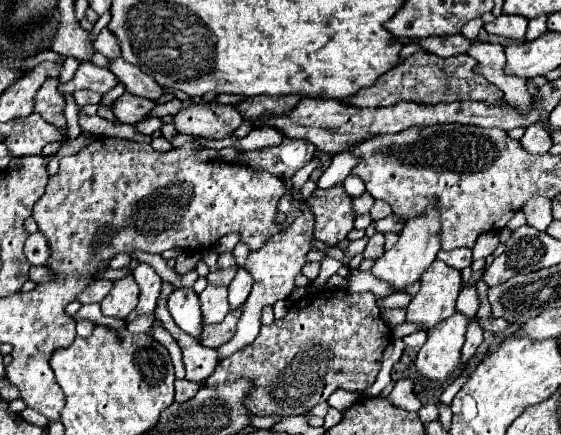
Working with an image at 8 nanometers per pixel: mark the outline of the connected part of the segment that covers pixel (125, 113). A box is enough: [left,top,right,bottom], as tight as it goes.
[115,92,157,124]

